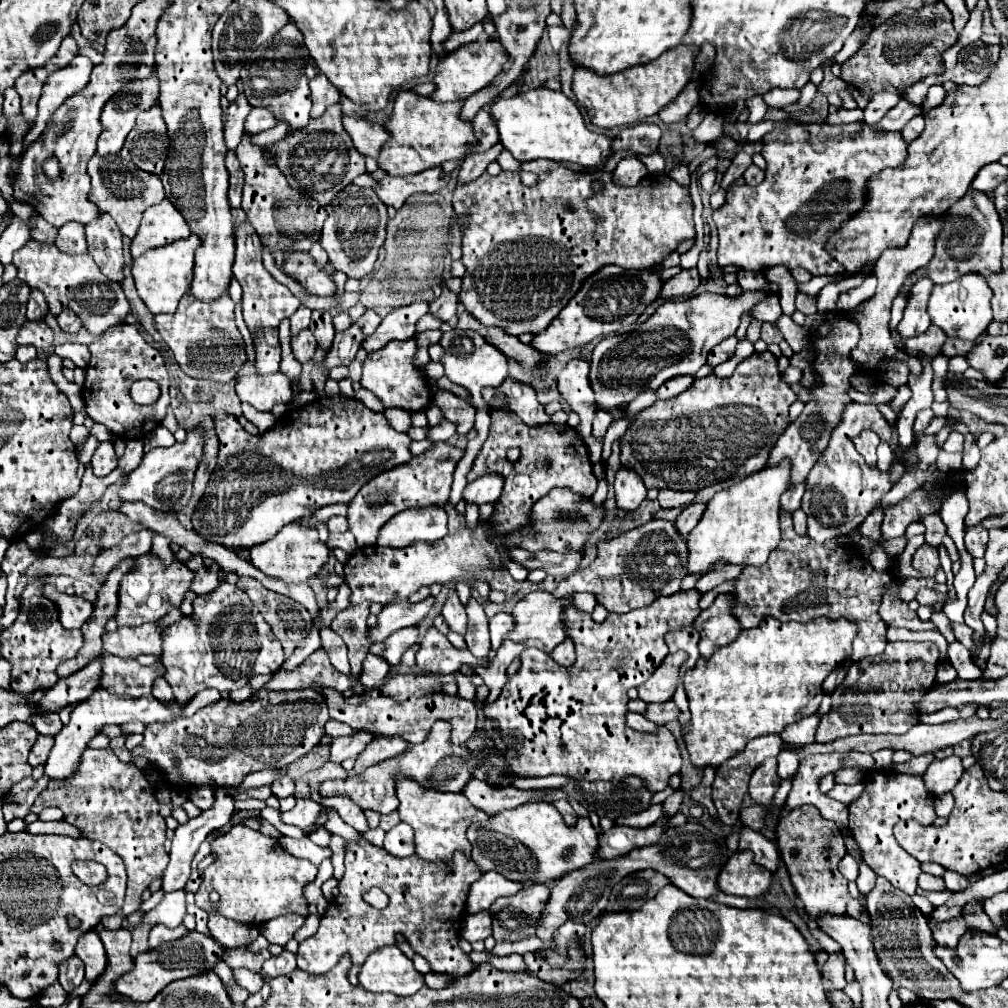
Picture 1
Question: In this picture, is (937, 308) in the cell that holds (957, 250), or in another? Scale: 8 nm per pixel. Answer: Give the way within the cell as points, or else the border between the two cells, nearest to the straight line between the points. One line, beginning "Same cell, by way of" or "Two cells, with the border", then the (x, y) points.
Two cells, with the border (934, 284), (946, 284), (949, 282), (954, 282), (955, 280), (958, 280), (960, 277), (972, 273), (978, 274), (979, 276), (985, 276)

